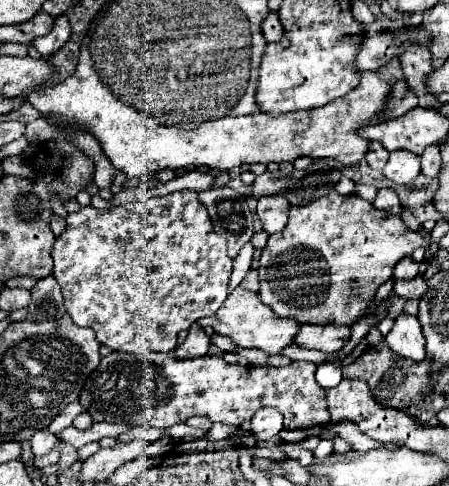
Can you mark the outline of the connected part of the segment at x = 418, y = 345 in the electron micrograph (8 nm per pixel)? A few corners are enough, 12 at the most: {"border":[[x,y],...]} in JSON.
{"border":[[401,313],[385,337],[389,347],[413,361],[425,359],[417,317]]}

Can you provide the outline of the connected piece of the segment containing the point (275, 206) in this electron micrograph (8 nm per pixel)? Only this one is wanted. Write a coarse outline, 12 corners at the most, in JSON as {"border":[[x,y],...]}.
{"border":[[283,195],[257,199],[257,215],[267,233],[287,225]]}

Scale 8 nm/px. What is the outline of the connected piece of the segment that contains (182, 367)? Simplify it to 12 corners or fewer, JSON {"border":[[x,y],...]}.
{"border":[[101,359],[79,403],[93,421],[159,429],[263,407],[283,429],[329,423],[315,363]]}

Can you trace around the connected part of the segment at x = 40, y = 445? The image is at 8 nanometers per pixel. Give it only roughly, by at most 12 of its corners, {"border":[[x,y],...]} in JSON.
{"border":[[47,429],[30,440],[34,456],[49,453],[57,437]]}

